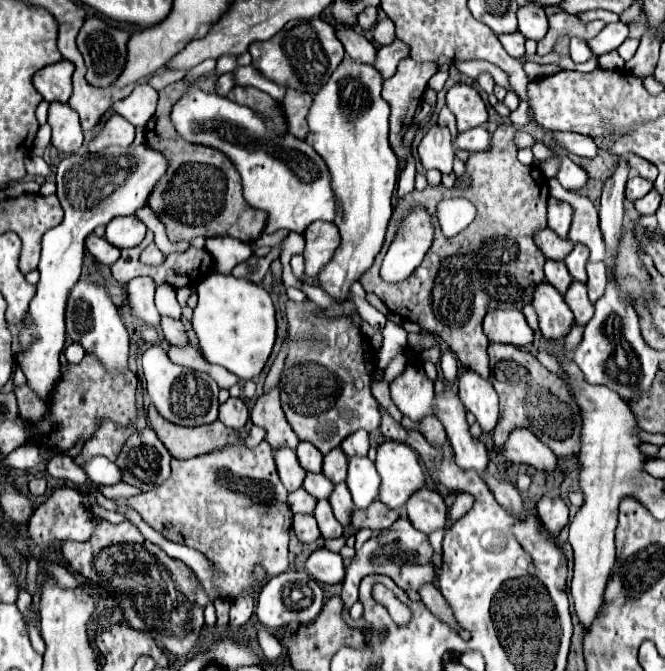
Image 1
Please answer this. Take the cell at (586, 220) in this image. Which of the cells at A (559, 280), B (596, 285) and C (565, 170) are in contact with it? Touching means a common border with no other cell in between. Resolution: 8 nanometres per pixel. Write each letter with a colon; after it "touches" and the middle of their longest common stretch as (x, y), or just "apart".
A: apart
B: touches (596, 261)
C: touches (572, 190)

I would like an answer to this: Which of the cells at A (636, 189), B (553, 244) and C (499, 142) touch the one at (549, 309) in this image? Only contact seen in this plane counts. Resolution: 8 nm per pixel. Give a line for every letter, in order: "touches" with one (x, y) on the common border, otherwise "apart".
A: apart
B: apart
C: touches (533, 290)

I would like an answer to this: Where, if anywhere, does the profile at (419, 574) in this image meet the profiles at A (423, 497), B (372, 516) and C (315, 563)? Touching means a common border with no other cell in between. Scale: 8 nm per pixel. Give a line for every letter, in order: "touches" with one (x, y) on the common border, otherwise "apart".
A: touches (414, 525)
B: touches (377, 530)
C: touches (344, 573)

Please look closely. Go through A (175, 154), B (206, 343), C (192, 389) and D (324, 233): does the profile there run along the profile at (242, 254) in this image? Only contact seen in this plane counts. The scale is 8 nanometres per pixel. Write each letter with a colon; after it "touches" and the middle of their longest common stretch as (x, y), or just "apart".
A: touches (229, 236)
B: touches (223, 273)
C: apart
D: apart

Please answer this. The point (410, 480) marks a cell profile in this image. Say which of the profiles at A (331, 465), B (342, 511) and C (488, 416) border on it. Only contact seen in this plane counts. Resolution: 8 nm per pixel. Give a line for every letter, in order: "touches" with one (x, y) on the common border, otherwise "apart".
A: apart
B: apart
C: apart

